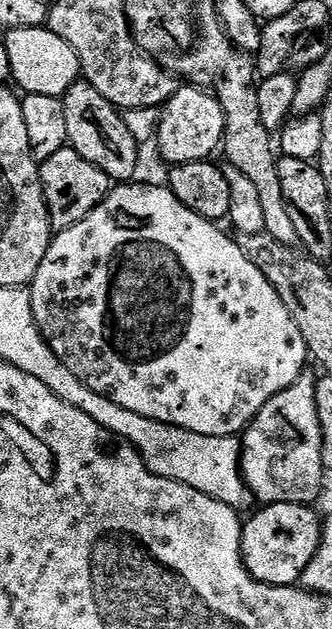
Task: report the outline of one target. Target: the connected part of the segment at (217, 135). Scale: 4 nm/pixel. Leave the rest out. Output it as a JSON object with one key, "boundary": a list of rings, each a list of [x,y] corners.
{"boundary":[[[192,85],[178,86],[174,95],[169,98],[161,112],[161,122],[158,125],[155,146],[161,150],[166,164],[194,163],[200,159],[208,160],[213,154],[218,154],[219,148],[225,142],[225,114],[223,105],[212,91],[204,87]]]}

